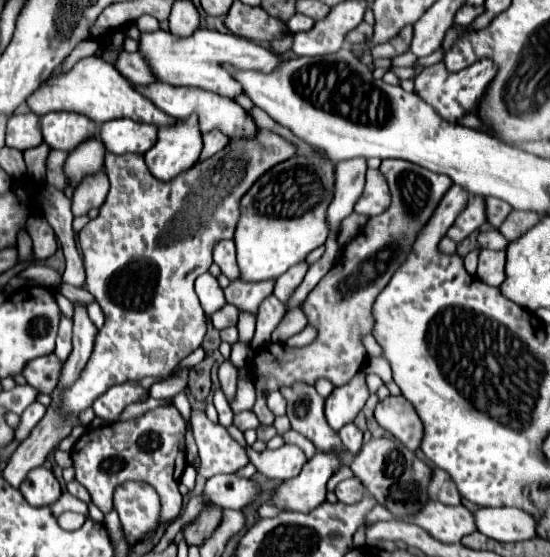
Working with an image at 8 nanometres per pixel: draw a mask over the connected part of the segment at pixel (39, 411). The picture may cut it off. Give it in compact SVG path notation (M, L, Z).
M40 402L30 404L30 406L22 412L22 422L20 422L20 426L16 428L16 440L22 442L22 440L30 434L30 430L42 420L44 414L46 414L46 406L42 406Z

